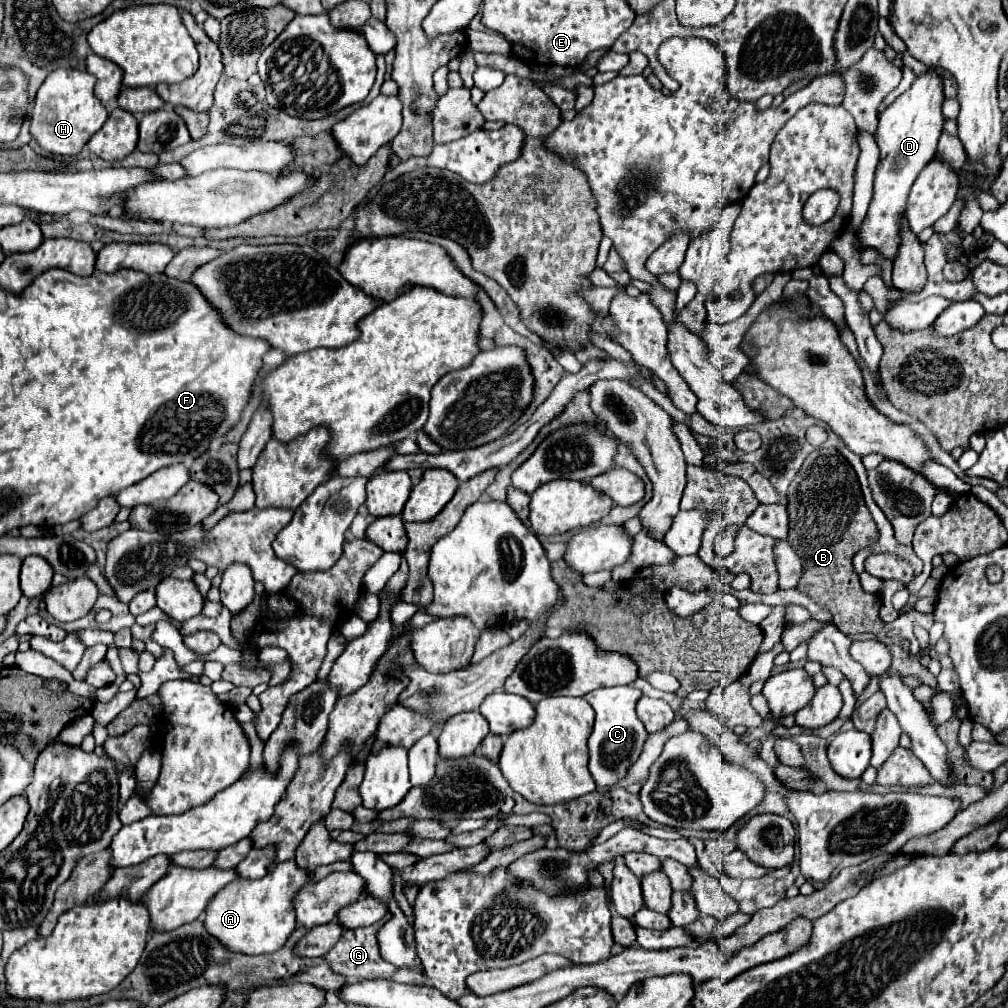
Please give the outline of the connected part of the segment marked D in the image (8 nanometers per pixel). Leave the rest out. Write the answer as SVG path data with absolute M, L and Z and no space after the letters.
M929 68L915 78L907 92L903 92L887 110L881 112L879 128L875 134L881 150L881 160L875 172L873 200L867 218L857 232L861 248L875 246L883 256L893 260L899 244L899 220L905 212L909 190L919 172L933 160L937 150L937 142L945 122L941 112L943 100L943 76Z

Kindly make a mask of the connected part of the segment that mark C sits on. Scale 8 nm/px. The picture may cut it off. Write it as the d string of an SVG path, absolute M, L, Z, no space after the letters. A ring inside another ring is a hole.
M613 686L613 688L597 688L583 696L595 710L595 724L589 736L589 772L595 778L597 786L613 786L617 784L639 758L643 744L647 740L647 732L643 722L635 714L635 704L641 698L641 690L633 686Z

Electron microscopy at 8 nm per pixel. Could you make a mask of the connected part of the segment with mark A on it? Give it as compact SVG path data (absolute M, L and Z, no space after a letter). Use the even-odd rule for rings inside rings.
M295 860L279 862L267 876L259 880L239 878L219 890L205 912L205 928L233 952L267 954L285 946L295 930L295 896L311 880L311 872L299 868Z

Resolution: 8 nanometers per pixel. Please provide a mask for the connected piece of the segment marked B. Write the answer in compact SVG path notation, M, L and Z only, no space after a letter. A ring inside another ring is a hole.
M835 448L813 450L799 474L793 478L787 492L789 512L789 538L787 542L803 562L803 574L797 590L807 594L815 604L825 606L833 614L833 622L845 634L849 632L875 632L885 628L879 618L881 594L869 594L859 582L853 568L853 556L879 540L879 530L869 514L861 486L851 464Z

